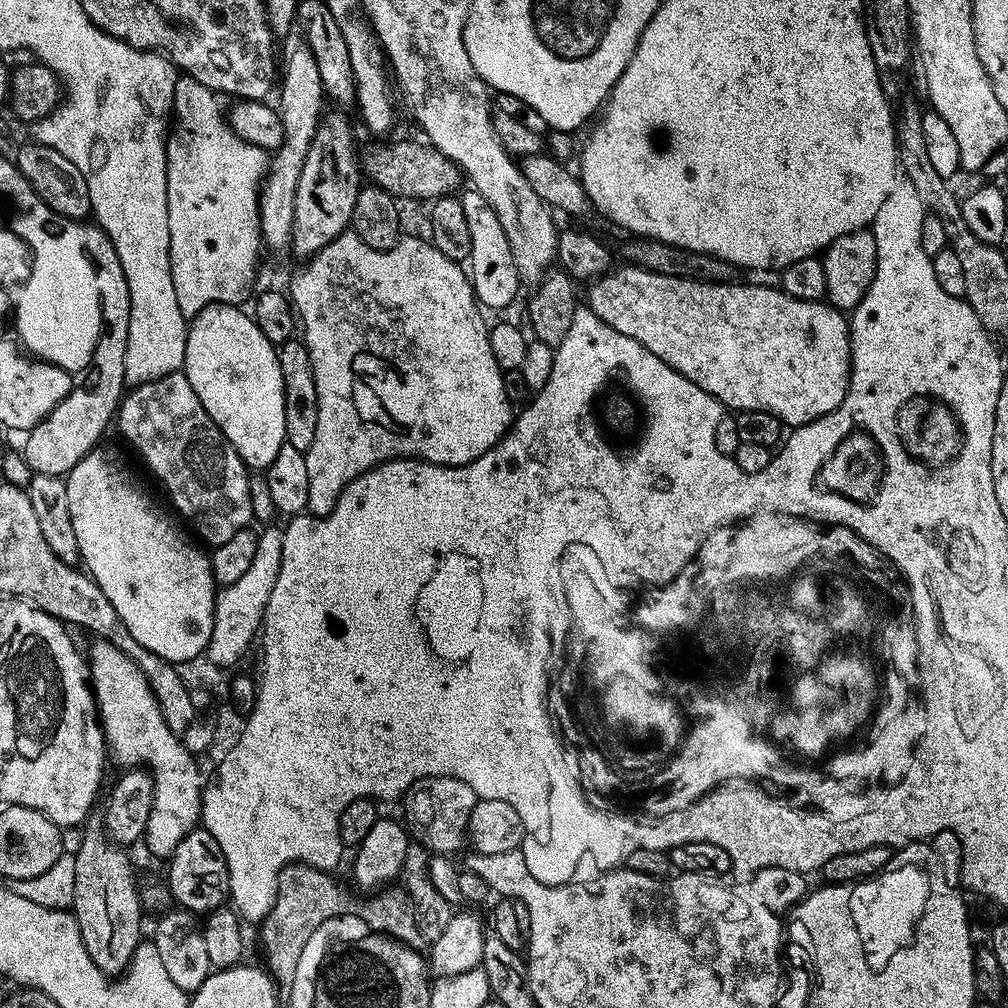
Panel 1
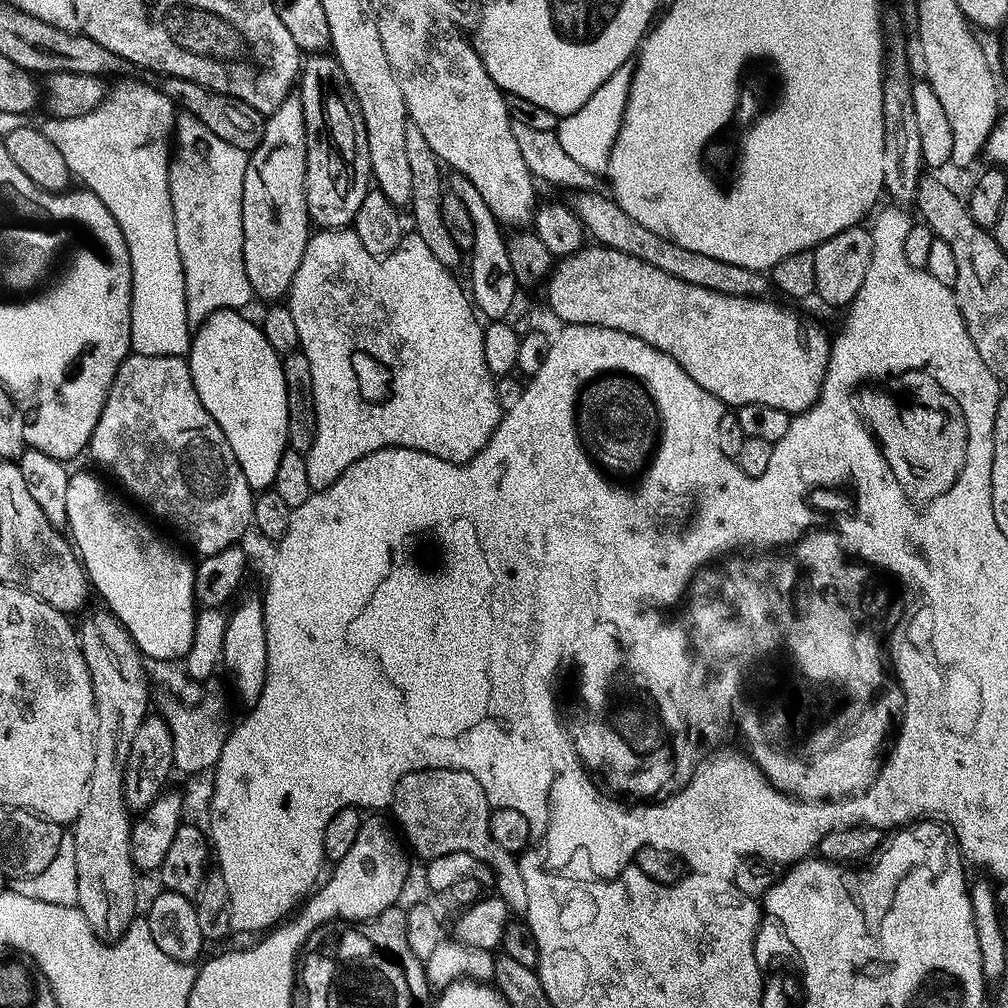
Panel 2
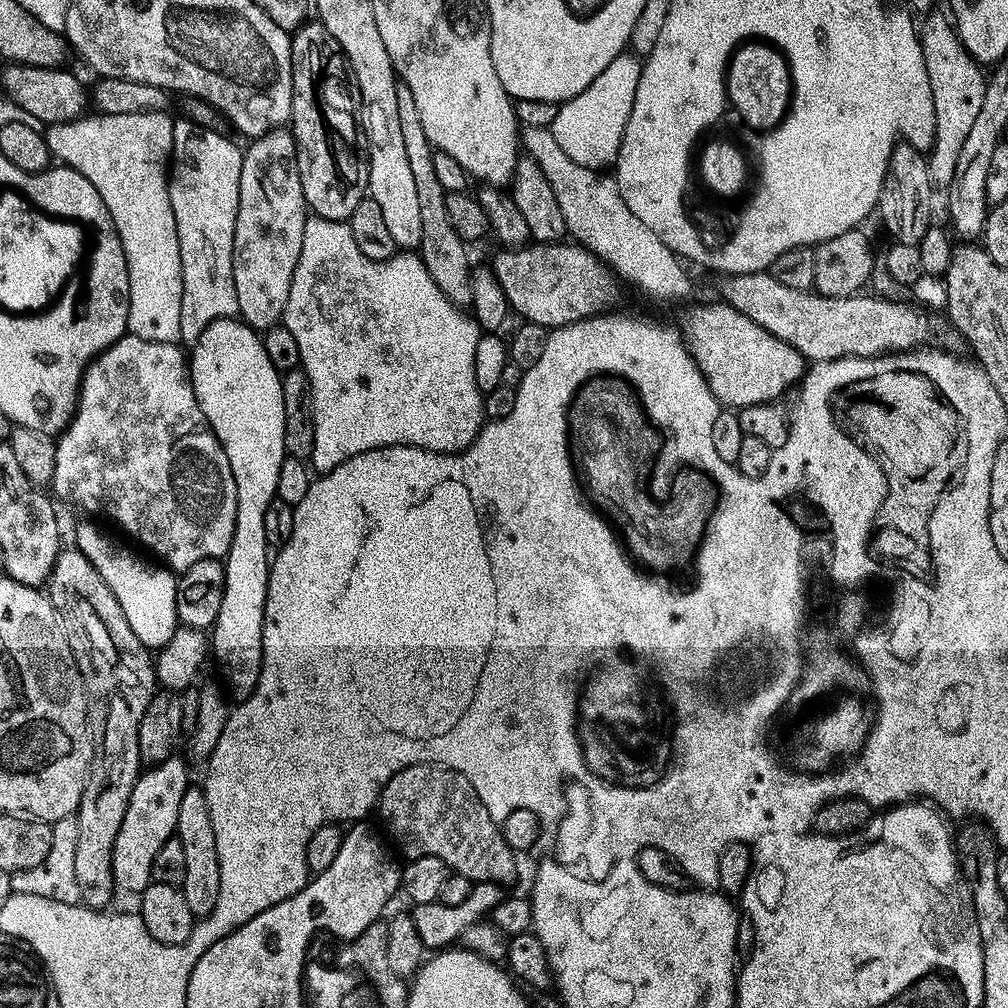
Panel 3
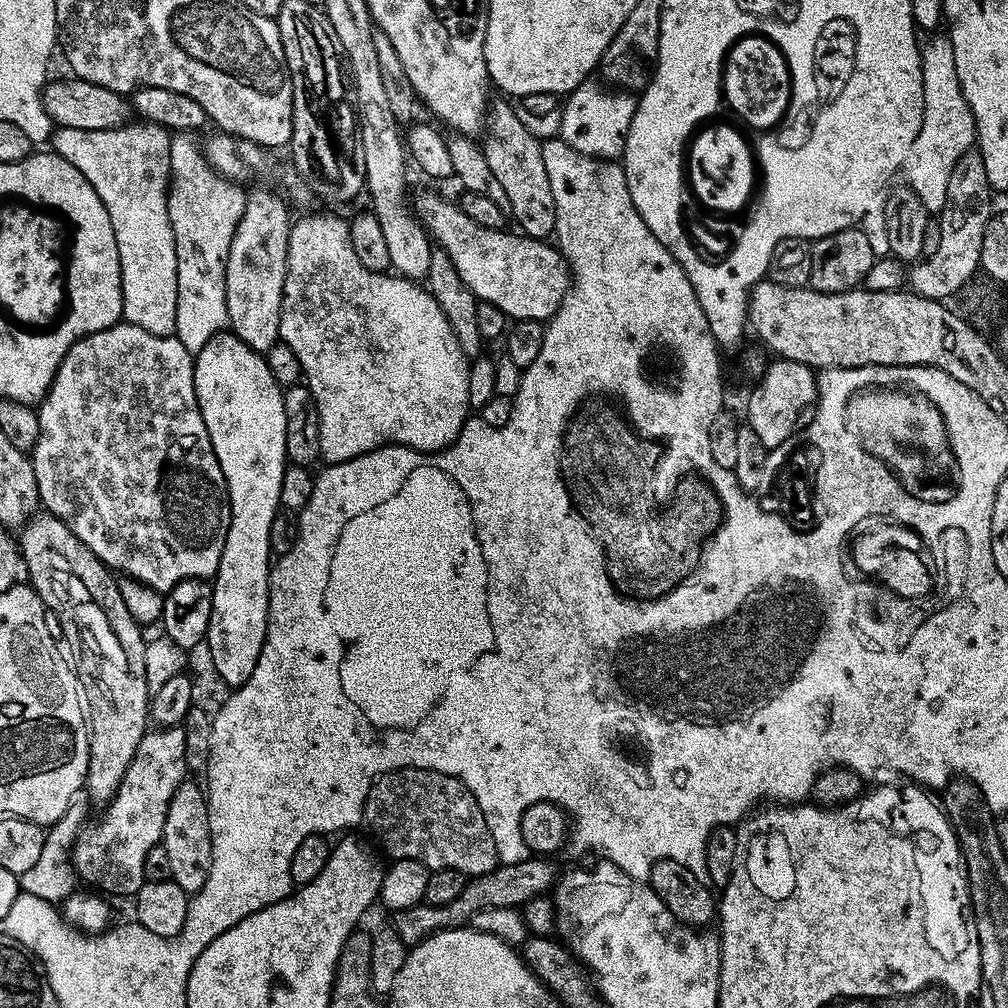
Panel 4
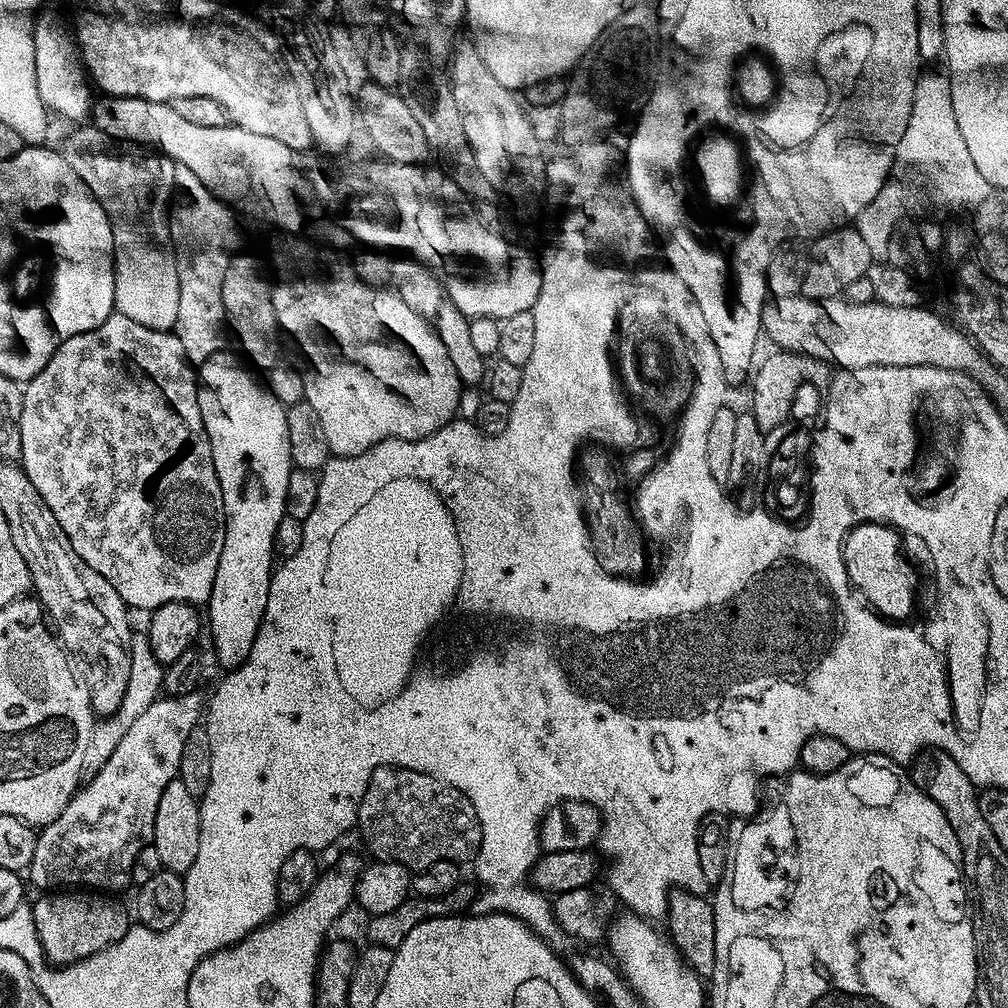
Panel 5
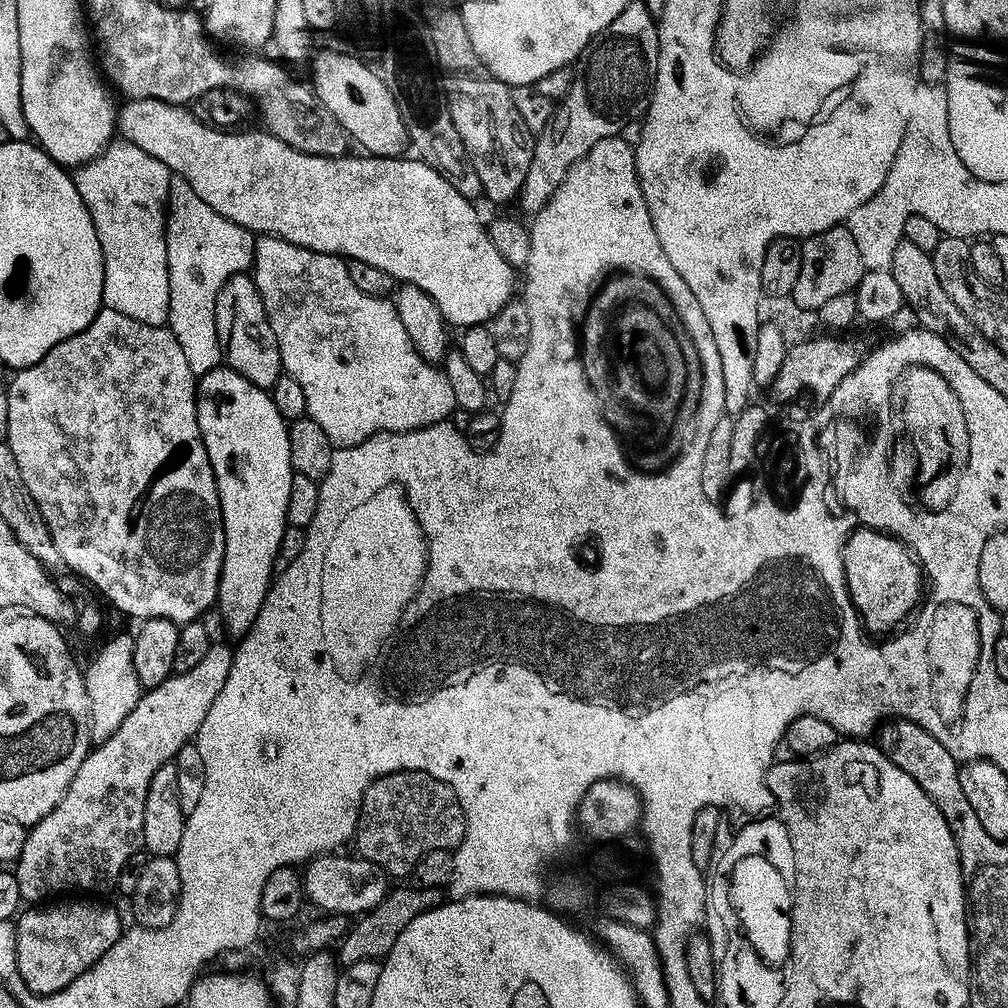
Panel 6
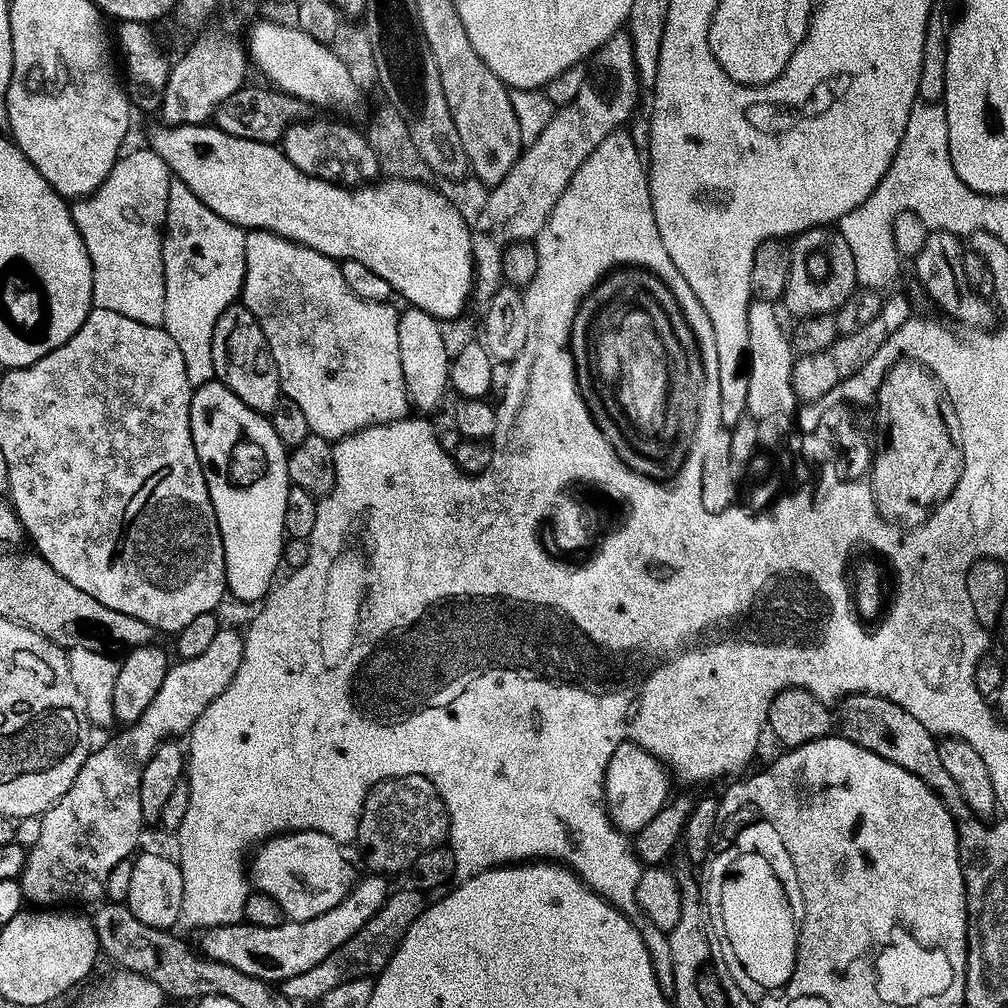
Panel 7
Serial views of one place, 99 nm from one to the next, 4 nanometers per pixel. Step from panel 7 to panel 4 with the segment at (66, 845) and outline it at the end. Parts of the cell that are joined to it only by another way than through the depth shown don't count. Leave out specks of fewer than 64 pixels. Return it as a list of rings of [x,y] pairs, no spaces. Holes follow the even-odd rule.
[[[164,726],[159,730],[145,732],[122,782],[111,800],[103,805],[101,812],[104,813],[80,829],[71,848],[75,875],[109,897],[135,897],[136,891],[146,882],[146,854],[150,854],[150,850],[154,850],[154,846],[163,841],[166,810],[170,810],[174,790],[178,790],[189,772],[183,727]]]

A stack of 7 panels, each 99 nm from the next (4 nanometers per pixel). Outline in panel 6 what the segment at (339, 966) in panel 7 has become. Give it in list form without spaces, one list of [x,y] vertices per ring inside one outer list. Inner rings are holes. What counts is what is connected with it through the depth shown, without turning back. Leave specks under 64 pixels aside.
[[[393,887],[387,898],[378,906],[374,906],[374,910],[363,913],[349,927],[338,944],[338,960],[341,965],[347,966],[363,960],[383,961],[394,942],[398,942],[398,934],[402,934],[402,930],[406,930],[406,926],[410,926],[410,922],[414,922],[418,914],[426,914],[426,910],[436,908],[442,903],[441,889],[407,887]]]

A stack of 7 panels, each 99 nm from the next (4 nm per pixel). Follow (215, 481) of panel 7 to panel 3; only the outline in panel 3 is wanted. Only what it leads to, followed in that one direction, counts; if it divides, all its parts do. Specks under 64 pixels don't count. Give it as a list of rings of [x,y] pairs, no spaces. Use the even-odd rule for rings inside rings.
[[[229,318],[227,320],[215,320],[210,322],[210,326],[206,326],[206,330],[202,330],[202,334],[198,338],[198,342],[191,345],[190,348],[190,375],[192,385],[196,391],[196,397],[200,403],[202,414],[208,420],[208,424],[212,428],[212,433],[218,438],[218,442],[222,446],[222,450],[226,450],[226,458],[230,470],[234,474],[234,486],[238,494],[238,510],[236,511],[236,525],[234,526],[234,538],[228,547],[228,555],[223,557],[224,577],[226,578],[226,586],[222,594],[222,606],[218,609],[218,618],[216,623],[210,629],[210,652],[214,657],[216,655],[216,664],[220,667],[220,672],[224,675],[223,683],[226,685],[227,691],[232,691],[233,701],[242,702],[254,690],[254,686],[258,686],[258,674],[262,666],[262,622],[264,621],[264,607],[266,606],[266,586],[268,585],[268,570],[270,567],[270,551],[268,552],[268,507],[271,506],[272,500],[277,499],[276,487],[278,486],[278,470],[282,470],[282,462],[286,455],[284,450],[284,407],[282,406],[282,379],[281,373],[276,371],[274,362],[270,362],[270,357],[266,355],[264,349],[264,341],[261,333],[257,329],[251,328],[239,318]]]

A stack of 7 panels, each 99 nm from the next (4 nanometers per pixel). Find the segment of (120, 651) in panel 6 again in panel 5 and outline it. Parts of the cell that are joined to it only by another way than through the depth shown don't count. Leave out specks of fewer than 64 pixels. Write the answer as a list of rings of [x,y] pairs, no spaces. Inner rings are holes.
[[[133,633],[129,652],[131,654],[131,672],[130,678],[127,680],[127,688],[124,691],[123,700],[120,703],[119,710],[108,717],[103,717],[93,725],[90,746],[86,746],[86,751],[82,758],[82,774],[85,777],[91,778],[106,764],[115,747],[118,746],[118,742],[122,740],[122,736],[134,724],[135,719],[147,707],[152,706],[154,701],[159,699],[161,695],[164,682],[164,668],[154,658],[147,633]]]

